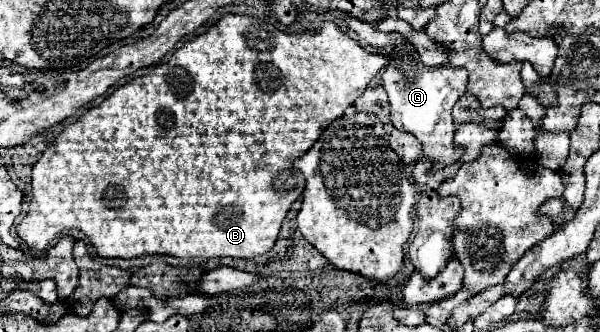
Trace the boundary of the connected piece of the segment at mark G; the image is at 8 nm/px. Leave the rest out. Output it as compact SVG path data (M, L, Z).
M412 45L394 53L388 67L382 73L384 89L390 97L390 121L396 129L412 133L420 143L428 159L436 169L452 165L462 157L462 149L454 147L454 123L452 107L464 95L468 85L468 73L460 67L426 67Z

